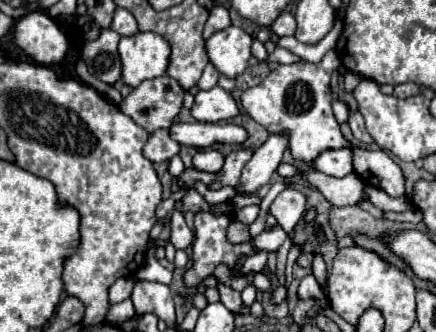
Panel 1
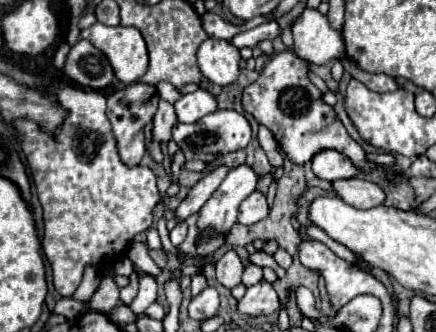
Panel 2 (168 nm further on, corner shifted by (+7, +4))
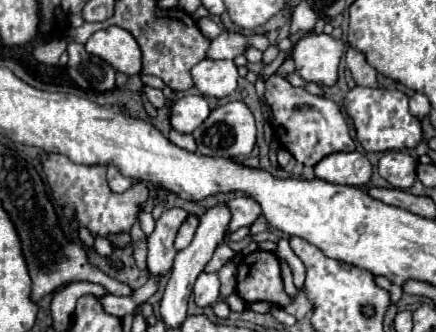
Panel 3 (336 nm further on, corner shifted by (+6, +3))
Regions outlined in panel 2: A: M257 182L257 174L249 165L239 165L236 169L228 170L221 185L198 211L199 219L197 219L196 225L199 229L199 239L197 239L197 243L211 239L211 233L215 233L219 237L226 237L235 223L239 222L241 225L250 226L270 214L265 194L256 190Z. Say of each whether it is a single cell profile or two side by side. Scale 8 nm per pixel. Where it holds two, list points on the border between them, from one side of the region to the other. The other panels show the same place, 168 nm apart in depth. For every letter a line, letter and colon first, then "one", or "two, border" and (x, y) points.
A: two, border (255, 190), (239, 204), (237, 210), (238, 221)

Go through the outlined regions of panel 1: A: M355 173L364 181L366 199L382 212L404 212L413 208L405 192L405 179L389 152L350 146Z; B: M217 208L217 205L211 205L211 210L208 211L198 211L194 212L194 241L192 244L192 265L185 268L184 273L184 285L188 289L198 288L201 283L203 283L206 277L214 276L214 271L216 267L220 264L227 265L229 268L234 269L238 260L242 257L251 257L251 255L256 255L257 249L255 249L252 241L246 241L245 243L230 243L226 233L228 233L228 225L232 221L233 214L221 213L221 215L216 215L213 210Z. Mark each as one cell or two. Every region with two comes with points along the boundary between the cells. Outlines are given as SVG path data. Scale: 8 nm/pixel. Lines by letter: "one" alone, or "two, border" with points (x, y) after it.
A: two, border (365, 184), (381, 188), (392, 197), (406, 196)
B: one

